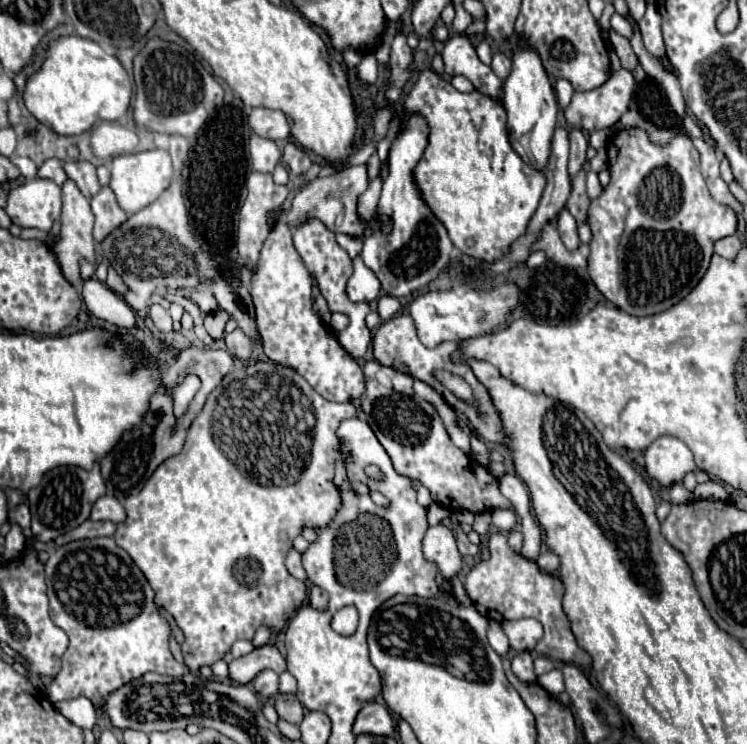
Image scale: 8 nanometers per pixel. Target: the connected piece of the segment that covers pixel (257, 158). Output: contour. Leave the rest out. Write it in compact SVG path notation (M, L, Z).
M251 134L249 148L251 148L251 162L257 172L273 172L275 164L281 160L281 150L269 138Z

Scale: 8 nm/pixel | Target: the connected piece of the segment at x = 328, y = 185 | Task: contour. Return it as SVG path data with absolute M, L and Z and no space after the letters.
M351 166L351 168L343 168L341 172L329 176L329 178L315 178L313 182L309 182L309 186L305 186L293 200L293 206L287 214L289 224L297 226L299 222L303 222L303 218L319 218L329 230L335 232L343 232L345 222L349 220L349 234L359 236L365 232L365 228L361 226L359 218L357 218L357 198L361 196L361 192L367 190L367 170L365 166Z

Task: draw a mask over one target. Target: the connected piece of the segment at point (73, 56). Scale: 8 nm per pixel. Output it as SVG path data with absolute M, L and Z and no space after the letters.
M59 36L49 42L45 60L37 72L33 72L27 78L25 90L23 90L23 102L39 122L51 122L53 130L63 136L75 136L85 130L89 130L95 122L101 120L119 120L127 114L129 102L131 102L131 82L125 72L125 68L119 64L119 60L105 52L97 42L81 36Z

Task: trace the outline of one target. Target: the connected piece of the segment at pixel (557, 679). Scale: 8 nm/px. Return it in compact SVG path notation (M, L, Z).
M559 668L547 672L541 676L541 682L539 682L547 692L551 692L553 696L559 696L563 690L565 690L565 682L563 682L563 674Z

